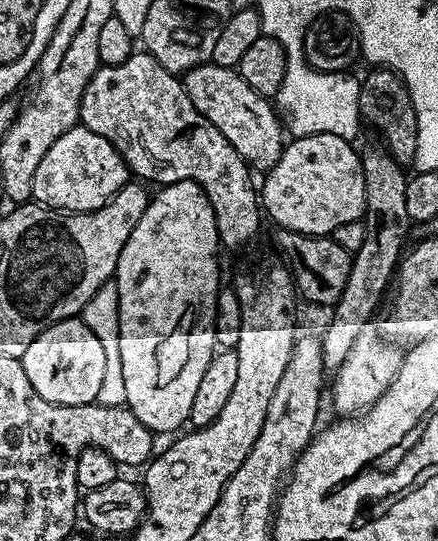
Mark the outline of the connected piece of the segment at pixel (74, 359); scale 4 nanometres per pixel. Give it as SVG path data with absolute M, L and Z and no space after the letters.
M81 318L65 319L56 325L52 325L32 345L28 345L28 353L22 355L24 373L28 373L28 381L32 381L32 389L40 393L48 401L56 405L84 405L85 403L95 402L100 393L100 385L104 385L104 348L100 341L96 341L96 333L88 329L88 325L82 323Z

